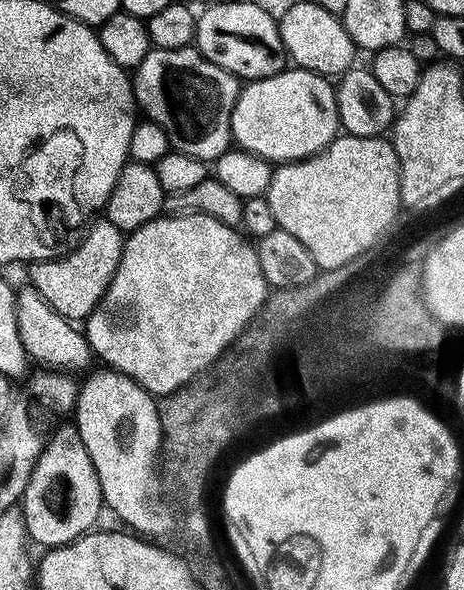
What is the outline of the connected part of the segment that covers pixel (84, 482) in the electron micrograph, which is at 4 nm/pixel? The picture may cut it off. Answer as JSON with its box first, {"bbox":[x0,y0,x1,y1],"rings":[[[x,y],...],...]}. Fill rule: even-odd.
{"bbox":[20,423,103,549],"rings":[[[67,423],[46,442],[20,499],[26,534],[33,543],[43,545],[45,549],[71,544],[96,526],[94,523],[103,511],[102,502],[100,480],[85,443],[81,441],[79,429]]]}

